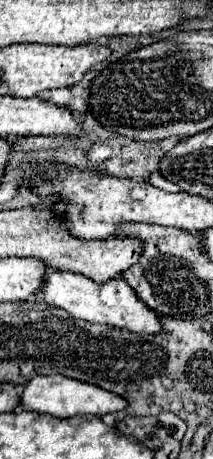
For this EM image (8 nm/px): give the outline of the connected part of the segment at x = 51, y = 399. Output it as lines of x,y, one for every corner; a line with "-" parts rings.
35,376
25,384
25,390
21,394
21,408
23,410
33,410
33,412
43,412
55,418
71,418
77,414
93,414
93,416
105,416
109,412
117,412
127,408
127,402
103,388
97,388
93,384
85,384
81,380
65,378
65,376

